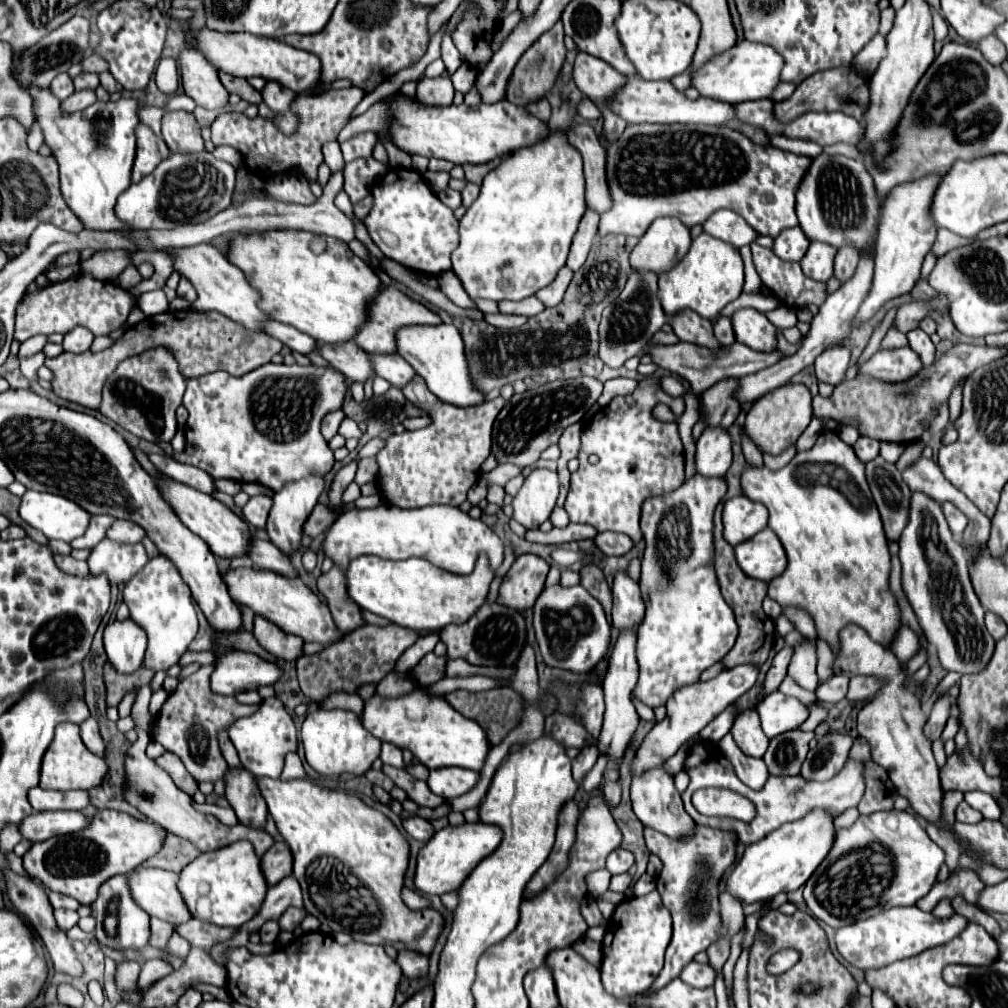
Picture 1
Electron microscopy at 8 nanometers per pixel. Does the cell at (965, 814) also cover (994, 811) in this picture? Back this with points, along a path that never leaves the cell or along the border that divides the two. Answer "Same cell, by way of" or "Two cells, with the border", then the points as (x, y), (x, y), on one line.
Two cells, with the border (964, 800), (971, 807), (973, 807), (973, 809), (979, 811), (979, 813), (981, 813), (981, 815), (983, 815), (984, 818)

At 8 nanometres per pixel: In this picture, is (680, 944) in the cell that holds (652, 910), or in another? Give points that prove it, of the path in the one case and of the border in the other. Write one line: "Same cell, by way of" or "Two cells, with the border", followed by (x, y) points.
Two cells, with the border (649, 989), (664, 967), (664, 956), (672, 939), (672, 917), (669, 910), (663, 905), (663, 900), (656, 890)

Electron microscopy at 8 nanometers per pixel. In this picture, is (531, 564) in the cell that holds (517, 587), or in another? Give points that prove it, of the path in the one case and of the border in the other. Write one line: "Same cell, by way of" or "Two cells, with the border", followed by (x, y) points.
Same cell, by way of (522, 576)

